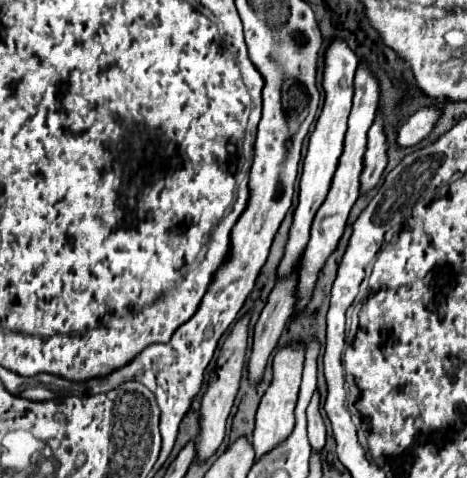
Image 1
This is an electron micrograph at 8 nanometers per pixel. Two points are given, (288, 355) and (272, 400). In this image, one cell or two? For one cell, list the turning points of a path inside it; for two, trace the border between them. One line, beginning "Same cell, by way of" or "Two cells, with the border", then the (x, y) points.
Same cell, by way of (282, 378)

